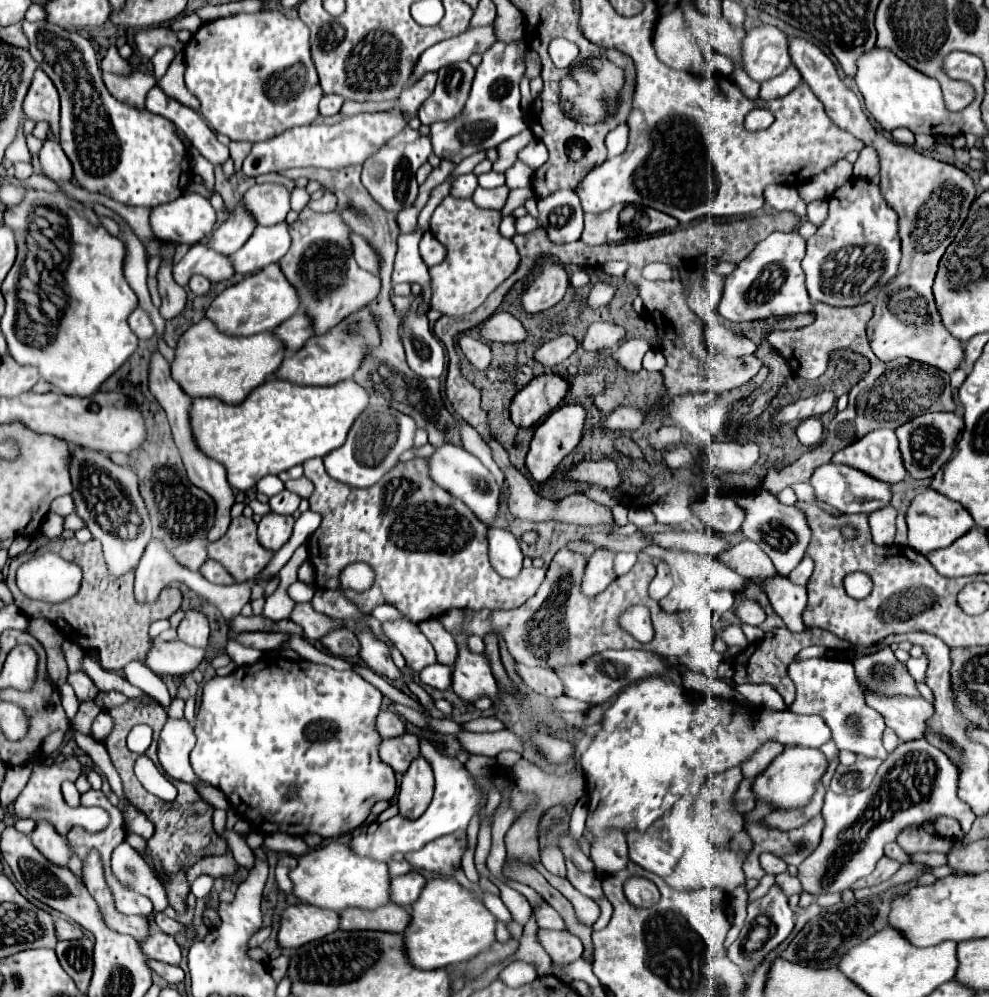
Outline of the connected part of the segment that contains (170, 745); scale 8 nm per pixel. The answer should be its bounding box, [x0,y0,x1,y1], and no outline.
[158,717,198,787]

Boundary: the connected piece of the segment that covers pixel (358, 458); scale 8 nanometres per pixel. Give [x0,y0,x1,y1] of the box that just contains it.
[324,407,416,489]

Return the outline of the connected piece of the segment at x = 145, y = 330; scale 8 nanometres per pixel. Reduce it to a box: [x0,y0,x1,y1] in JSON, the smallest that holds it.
[128,307,156,339]

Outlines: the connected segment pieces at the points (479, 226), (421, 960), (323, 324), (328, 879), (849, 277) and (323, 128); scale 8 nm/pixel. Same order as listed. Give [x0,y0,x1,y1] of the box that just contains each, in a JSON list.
[[430,197,518,315],[406,877,496,969],[278,207,380,335],[290,841,390,911],[802,179,898,307],[242,113,408,177]]

